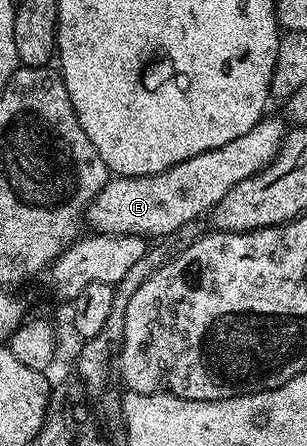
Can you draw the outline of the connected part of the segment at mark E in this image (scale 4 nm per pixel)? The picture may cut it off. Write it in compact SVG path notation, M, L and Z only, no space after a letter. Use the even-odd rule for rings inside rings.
M265 117L256 122L256 127L250 133L242 133L242 137L234 137L234 141L226 141L226 145L218 145L218 149L210 149L206 153L198 153L198 157L190 157L162 173L130 177L122 175L109 178L86 212L86 223L93 232L101 235L138 235L141 237L163 237L174 233L174 229L187 223L195 223L201 217L207 216L212 208L226 197L226 193L238 185L238 181L246 181L246 177L258 174L270 161L276 157L278 149L284 144L286 123L283 118L271 119Z

